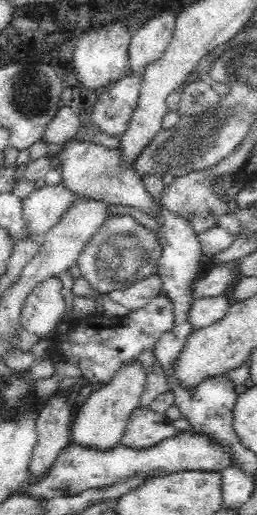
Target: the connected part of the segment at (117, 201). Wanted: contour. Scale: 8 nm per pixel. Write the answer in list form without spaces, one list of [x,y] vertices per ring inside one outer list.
[[[73,138],[66,139],[60,145],[51,145],[49,155],[52,157],[53,164],[61,170],[60,183],[78,196],[99,199],[113,205],[130,205],[140,209],[142,213],[152,213],[154,205],[160,202],[146,192],[141,175],[134,168],[122,170],[120,166],[122,156],[118,149],[111,150],[95,142]]]

